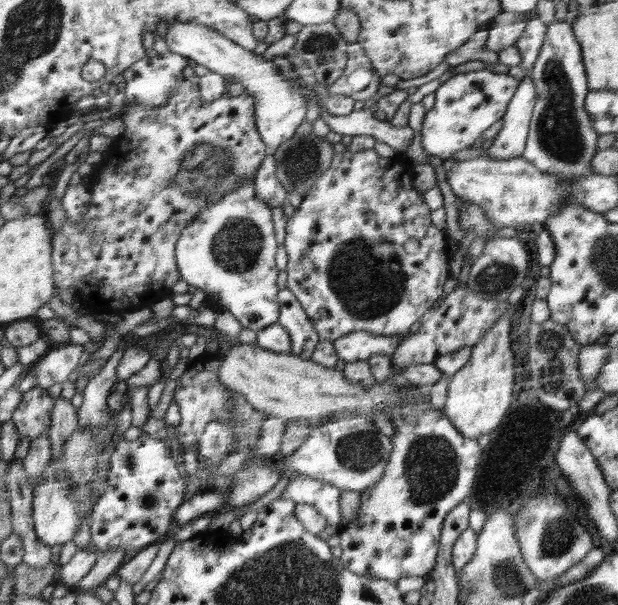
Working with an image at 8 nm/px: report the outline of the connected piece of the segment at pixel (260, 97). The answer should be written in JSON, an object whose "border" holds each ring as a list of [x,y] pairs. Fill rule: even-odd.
{"border":[[[196,23],[170,24],[166,41],[170,52],[191,58],[197,64],[207,67],[210,72],[233,76],[235,82],[243,84],[245,93],[255,99],[258,131],[270,151],[296,134],[297,128],[304,122],[304,114],[306,114],[304,94],[278,72],[274,60],[265,59],[223,34]]]}

